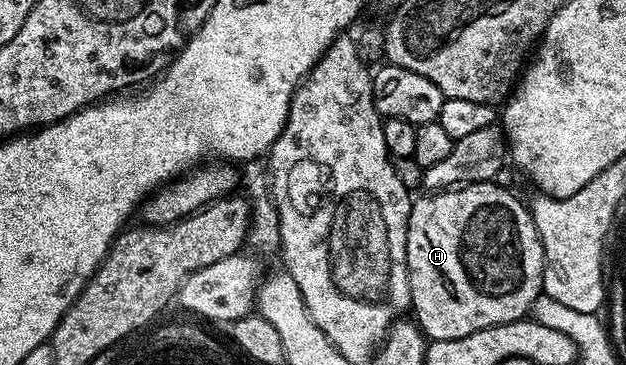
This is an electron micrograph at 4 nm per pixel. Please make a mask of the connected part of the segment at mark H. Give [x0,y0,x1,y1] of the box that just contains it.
[406,181,546,340]

